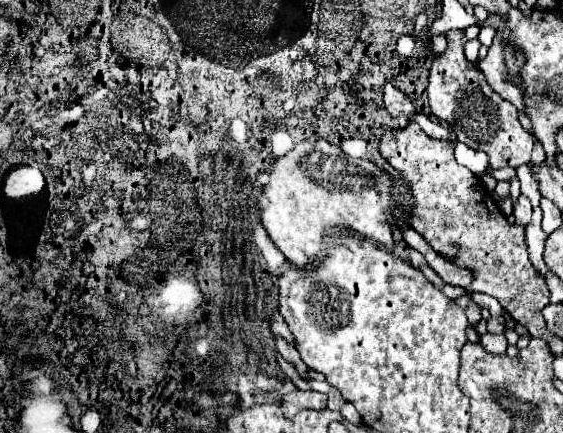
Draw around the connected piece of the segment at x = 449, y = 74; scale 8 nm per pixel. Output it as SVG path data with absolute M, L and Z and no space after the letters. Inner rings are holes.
M448 30L446 32L448 48L436 56L430 66L430 84L428 84L428 98L430 108L436 118L454 118L452 130L456 132L458 142L474 150L482 150L488 154L490 168L518 168L530 162L532 152L532 134L526 132L520 122L516 108L498 96L492 86L486 82L484 74L480 72L478 64L468 62L464 56L464 32L462 30ZM440 110L448 114L440 114Z

